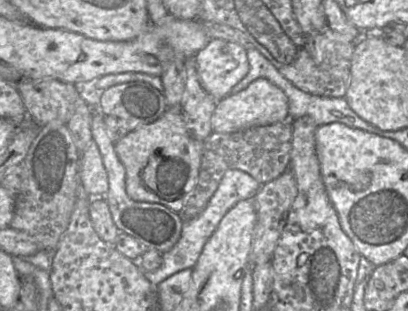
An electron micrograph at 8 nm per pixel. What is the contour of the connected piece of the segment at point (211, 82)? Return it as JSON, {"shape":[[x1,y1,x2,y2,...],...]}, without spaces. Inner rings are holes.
{"shape":[[213,38,195,54,196,69,203,88,219,101,249,71,247,50,232,41]]}

